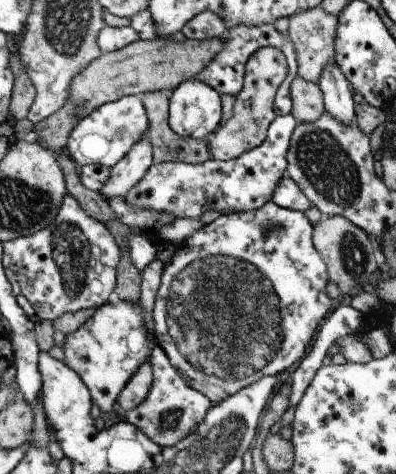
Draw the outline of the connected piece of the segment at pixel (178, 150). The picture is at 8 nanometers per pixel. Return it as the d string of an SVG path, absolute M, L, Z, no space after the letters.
M154 91L140 94L149 122L148 135L152 140L153 164L162 162L202 164L210 158L206 140L182 138L168 123L169 94Z

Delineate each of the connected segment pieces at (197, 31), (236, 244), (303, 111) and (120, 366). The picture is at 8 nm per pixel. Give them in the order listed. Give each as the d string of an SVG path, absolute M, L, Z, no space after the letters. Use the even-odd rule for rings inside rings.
M204 10L200 14L196 14L183 28L182 34L186 39L196 42L204 42L204 40L212 40L212 38L227 38L229 32L224 18L216 12Z
M270 200L256 211L222 215L211 224L204 225L202 230L198 230L194 236L190 236L188 240L182 242L175 254L166 263L153 309L155 343L162 348L162 351L168 356L170 365L187 382L187 385L197 392L203 393L210 400L212 406L229 398L232 394L236 394L242 388L254 384L260 378L280 375L286 368L300 362L306 355L306 350L308 350L320 322L330 314L332 300L328 298L326 292L326 286L329 282L327 268L323 258L320 257L314 247L313 232L314 226L306 218L304 212L281 208Z
M299 75L290 88L291 114L297 123L316 122L324 114L323 94L319 84L304 80Z
M106 302L97 308L84 324L75 332L66 335L62 349L64 364L81 378L91 395L91 404L98 406L103 413L113 410L120 392L132 379L138 368L148 358L154 344L148 340L144 326L144 314L139 302Z

